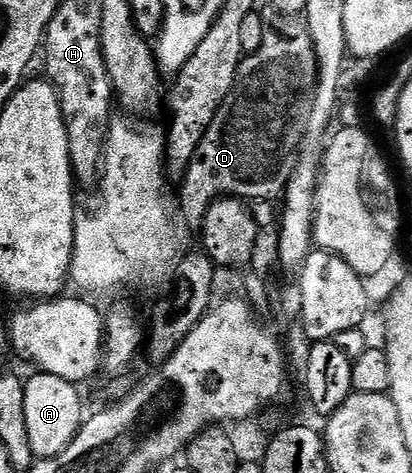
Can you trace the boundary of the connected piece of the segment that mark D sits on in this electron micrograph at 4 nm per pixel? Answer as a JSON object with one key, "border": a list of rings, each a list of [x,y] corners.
{"border":[[[298,25],[298,27],[269,27],[265,31],[265,36],[261,39],[261,44],[257,47],[257,52],[254,55],[246,54],[241,60],[241,68],[239,73],[235,77],[235,85],[231,89],[231,93],[227,93],[227,101],[223,101],[223,105],[215,113],[215,121],[211,121],[211,129],[207,129],[207,133],[203,133],[203,141],[199,141],[199,149],[195,149],[195,157],[191,157],[189,162],[189,167],[186,169],[183,178],[180,180],[181,183],[181,211],[179,207],[179,215],[182,220],[186,219],[189,223],[194,223],[194,225],[200,225],[205,222],[205,214],[209,212],[209,207],[212,203],[216,203],[218,199],[222,197],[236,197],[242,201],[250,201],[249,199],[277,199],[280,200],[285,193],[285,186],[289,183],[289,178],[293,172],[294,165],[297,164],[297,156],[303,146],[303,140],[305,138],[305,126],[309,120],[309,114],[313,108],[313,94],[317,88],[317,54],[315,53],[315,45],[311,41],[309,36],[309,29],[304,25]]]}

